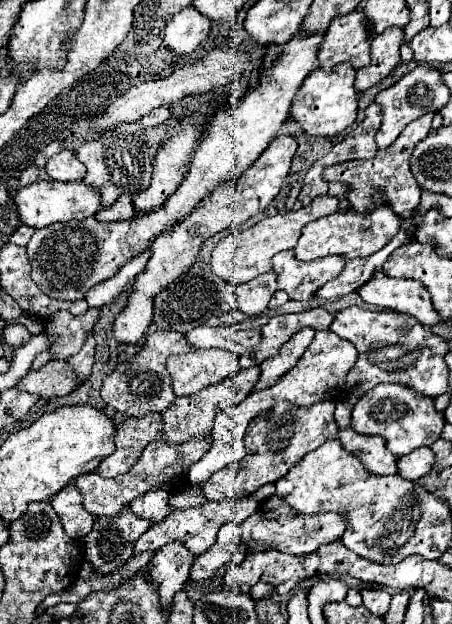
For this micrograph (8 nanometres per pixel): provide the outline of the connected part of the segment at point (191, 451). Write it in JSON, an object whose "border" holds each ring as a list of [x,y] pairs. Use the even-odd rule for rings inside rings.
{"border":[[[191,438],[189,442],[183,442],[179,446],[169,446],[163,440],[157,440],[157,442],[147,444],[147,448],[143,450],[143,454],[135,462],[135,466],[127,474],[121,474],[119,478],[103,478],[103,476],[95,476],[95,472],[91,472],[91,474],[77,476],[75,484],[81,490],[83,506],[89,514],[113,518],[123,506],[129,506],[131,500],[135,500],[137,496],[145,494],[151,488],[161,488],[169,494],[185,490],[189,486],[187,472],[189,472],[191,464],[201,460],[209,448],[211,448],[211,440]]]}

